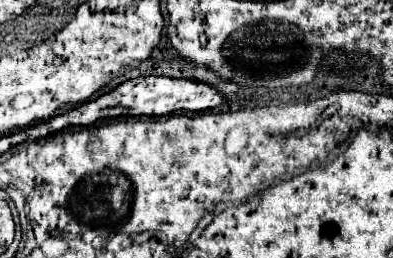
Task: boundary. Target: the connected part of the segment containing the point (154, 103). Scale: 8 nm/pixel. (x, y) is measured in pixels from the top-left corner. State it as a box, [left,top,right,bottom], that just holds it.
[29,76,225,138]

